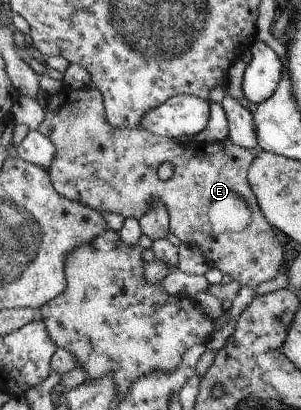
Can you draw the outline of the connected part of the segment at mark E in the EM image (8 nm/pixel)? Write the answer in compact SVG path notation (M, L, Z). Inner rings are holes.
M91 86L84 90L63 88L48 98L45 118L37 129L54 143L56 157L50 167L53 188L67 197L93 210L118 213L125 218L139 220L152 206L164 204L169 213L169 229L181 243L201 249L210 268L216 267L223 274L233 277L241 287L256 288L278 275L284 251L271 222L264 217L249 181L250 167L255 161L252 151L234 145L229 139L217 144L176 144L171 138L149 133L142 128L115 128L106 118L103 94ZM170 161L173 175L166 181L158 178L158 167Z

